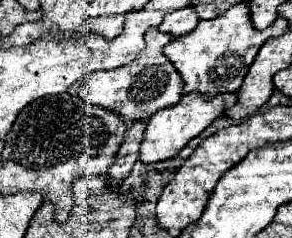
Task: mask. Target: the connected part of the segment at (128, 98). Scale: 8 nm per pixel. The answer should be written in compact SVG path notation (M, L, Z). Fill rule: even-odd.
M156 27L148 29L144 39L146 39L146 49L126 67L118 67L114 71L96 71L94 75L90 75L86 85L80 89L82 99L92 105L112 109L128 121L148 119L158 109L176 105L182 99L182 79L178 71L174 71L174 65L162 55L164 45L168 45L172 39L170 35L158 31Z

